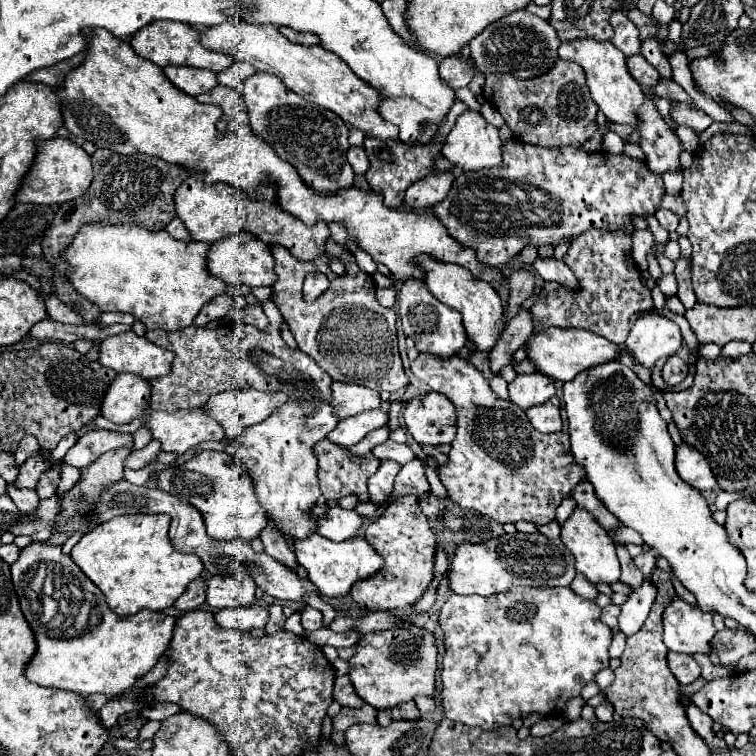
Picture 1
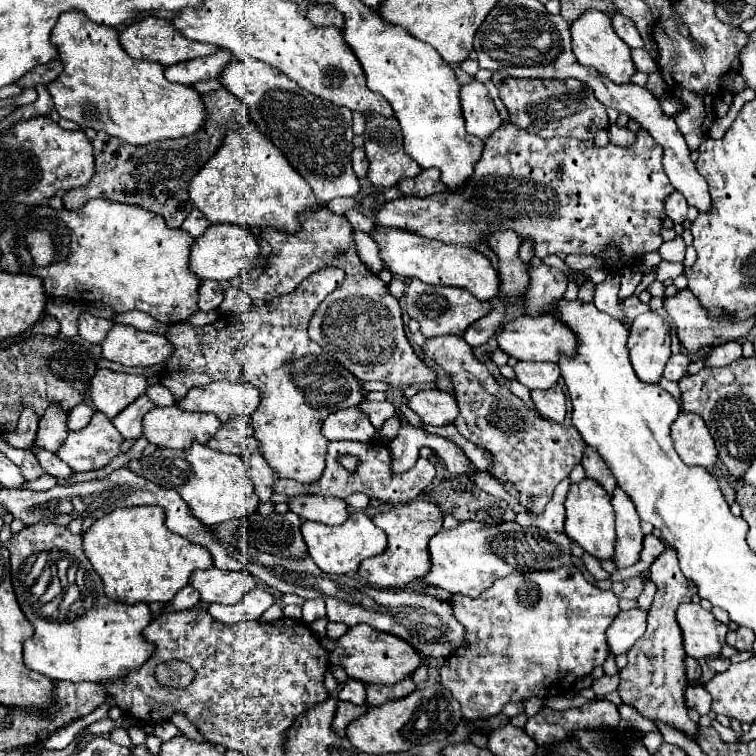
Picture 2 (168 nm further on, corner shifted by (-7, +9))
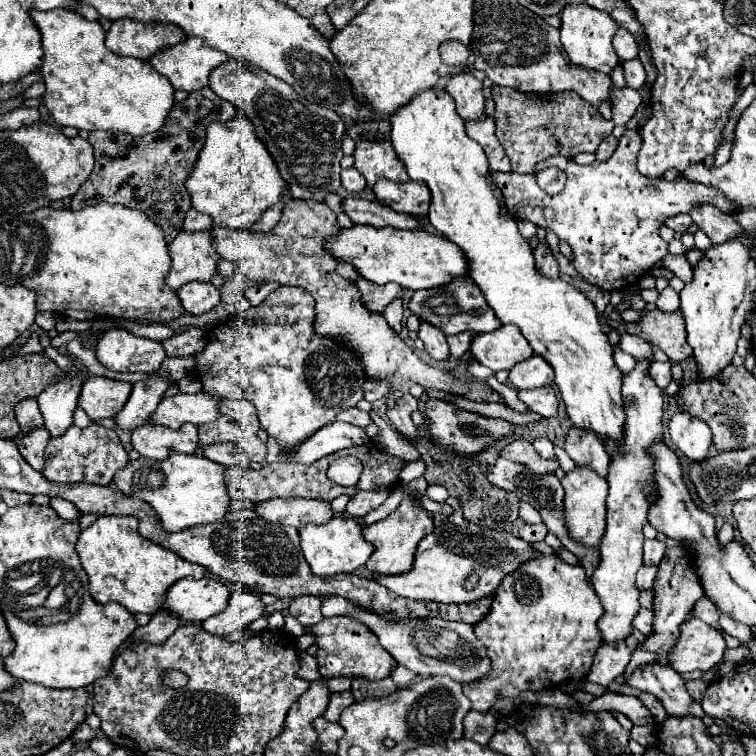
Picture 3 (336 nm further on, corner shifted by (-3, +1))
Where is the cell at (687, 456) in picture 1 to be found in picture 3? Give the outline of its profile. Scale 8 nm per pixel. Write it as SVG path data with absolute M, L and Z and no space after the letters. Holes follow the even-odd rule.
M676 413L670 423L670 437L676 445L676 449L680 449L690 461L694 463L700 463L708 457L708 449L712 445L712 433L710 433L710 427L688 415L688 413Z

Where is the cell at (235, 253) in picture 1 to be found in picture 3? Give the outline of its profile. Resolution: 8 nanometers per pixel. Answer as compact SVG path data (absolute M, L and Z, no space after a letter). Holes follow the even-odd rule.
M180 231L168 249L172 255L172 269L166 277L166 283L172 289L180 289L188 281L210 283L218 273L218 261L222 257L214 249L210 231Z

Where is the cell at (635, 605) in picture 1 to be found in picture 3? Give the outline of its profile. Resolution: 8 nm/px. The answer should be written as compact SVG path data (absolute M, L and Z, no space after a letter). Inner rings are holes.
M624 639L612 641L612 643L602 643L596 651L594 665L588 673L588 681L598 683L602 687L608 687L616 677L620 677L632 657L632 649L626 645Z

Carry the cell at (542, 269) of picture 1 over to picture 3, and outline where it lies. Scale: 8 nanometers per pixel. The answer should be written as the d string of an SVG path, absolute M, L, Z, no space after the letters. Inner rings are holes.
M626 329L620 331L620 349L624 353L628 353L628 355L634 355L634 357L648 357L648 359L652 359L650 345L642 337L630 335Z

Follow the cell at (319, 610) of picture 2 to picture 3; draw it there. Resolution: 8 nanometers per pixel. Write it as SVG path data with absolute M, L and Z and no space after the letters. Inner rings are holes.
M304 595L304 597L296 597L290 603L290 615L296 617L302 625L310 627L322 621L322 613L320 613L320 599L312 597L312 595Z

